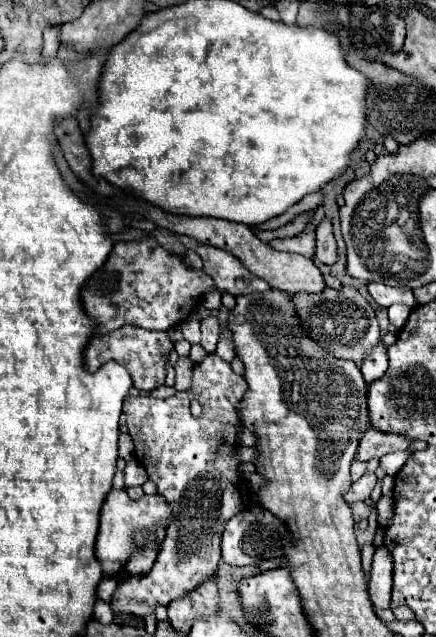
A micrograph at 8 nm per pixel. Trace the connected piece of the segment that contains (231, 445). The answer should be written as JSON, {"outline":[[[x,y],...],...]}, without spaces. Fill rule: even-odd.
{"outline":[[[209,354],[203,362],[195,364],[189,390],[175,392],[175,396],[167,400],[155,400],[151,396],[125,398],[123,412],[127,416],[129,434],[135,442],[135,458],[147,470],[149,480],[157,486],[157,492],[169,500],[173,508],[173,520],[169,522],[161,552],[157,554],[155,566],[151,568],[149,576],[139,576],[137,580],[133,580],[133,576],[125,578],[125,582],[121,582],[117,592],[113,594],[113,602],[111,602],[113,612],[145,616],[153,612],[157,604],[169,604],[181,598],[185,592],[193,590],[205,578],[215,574],[217,562],[221,558],[221,532],[225,528],[225,522],[249,506],[243,504],[249,498],[249,486],[241,482],[239,458],[237,458],[239,430],[243,428],[237,406],[243,400],[245,392],[247,392],[247,380],[235,374],[229,362],[221,360],[217,354]],[[191,400],[197,400],[203,406],[203,414],[199,418],[191,416],[189,412]]]}

